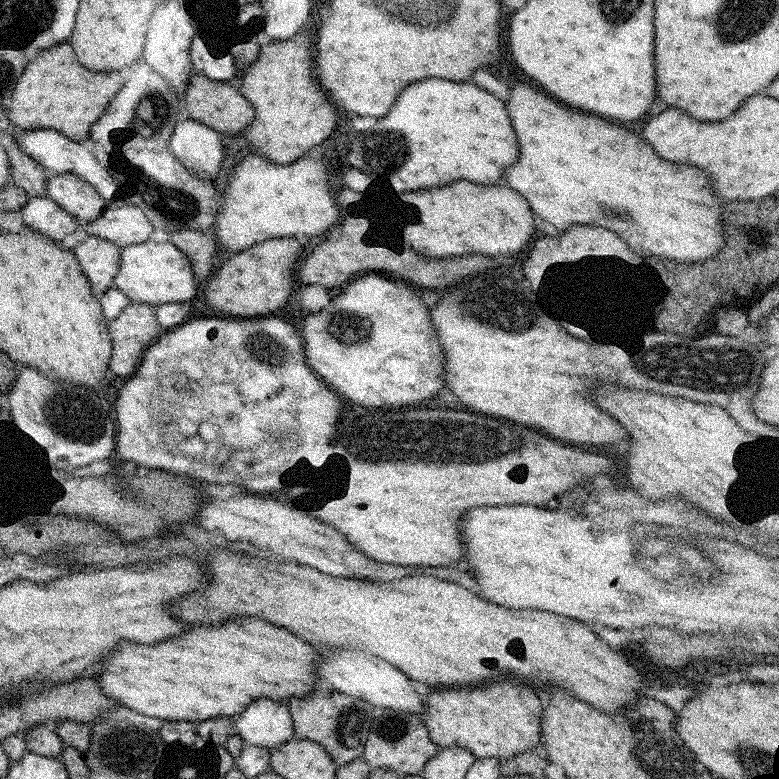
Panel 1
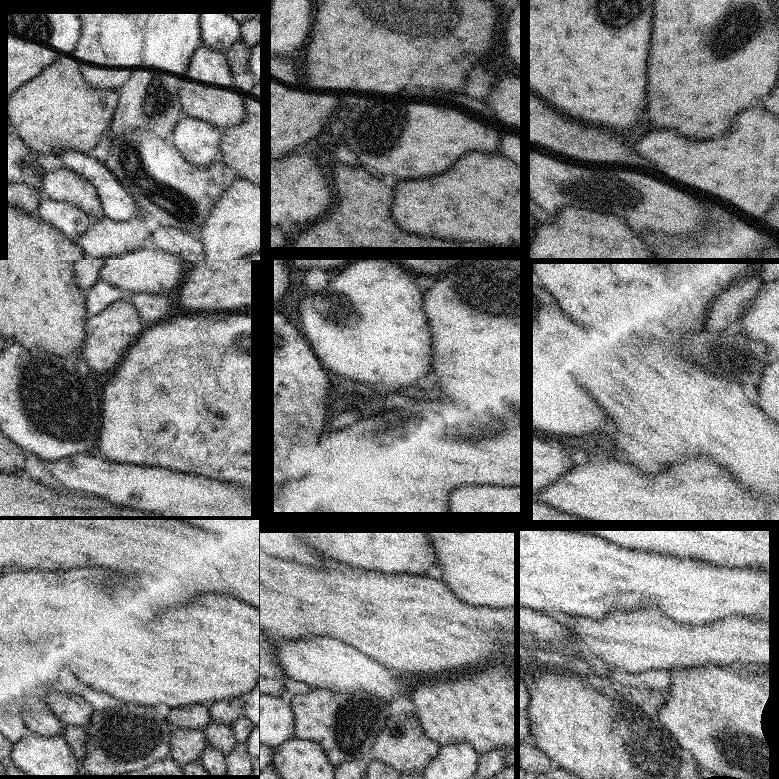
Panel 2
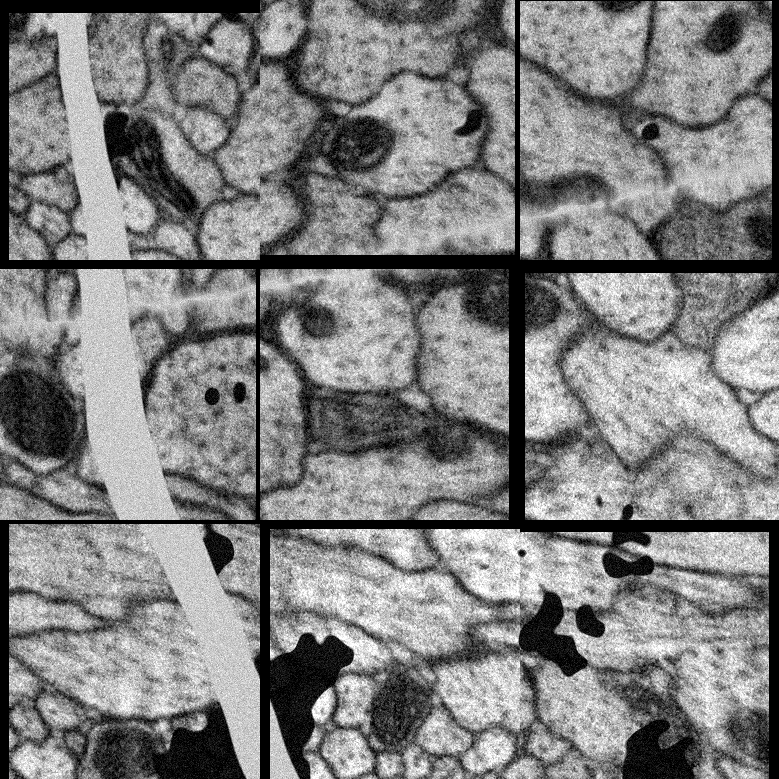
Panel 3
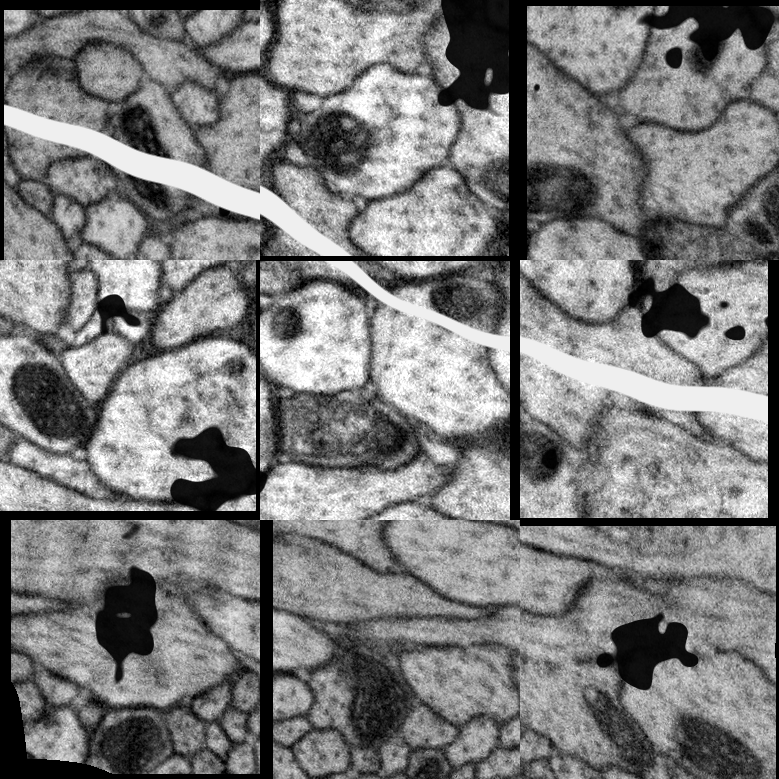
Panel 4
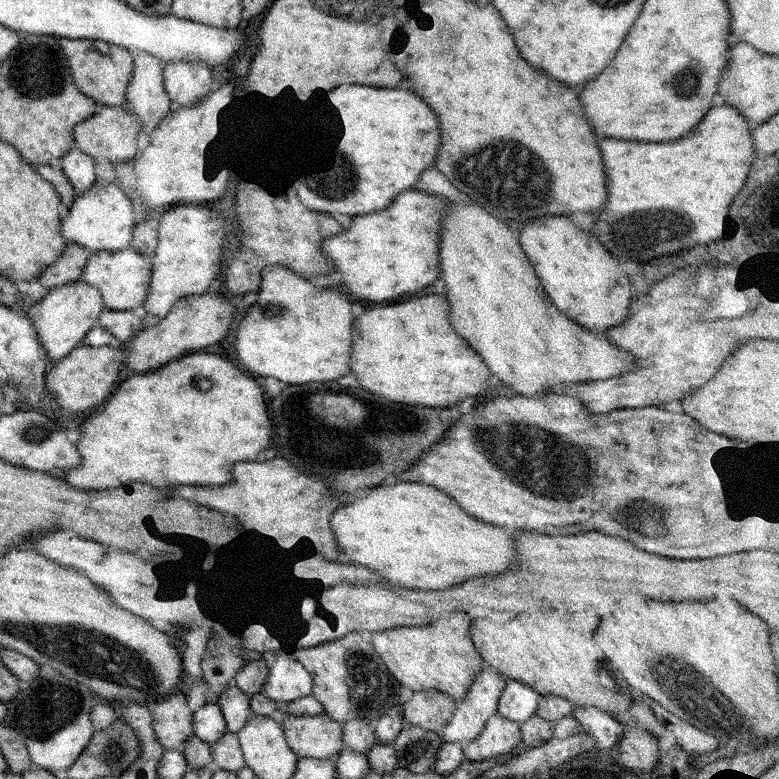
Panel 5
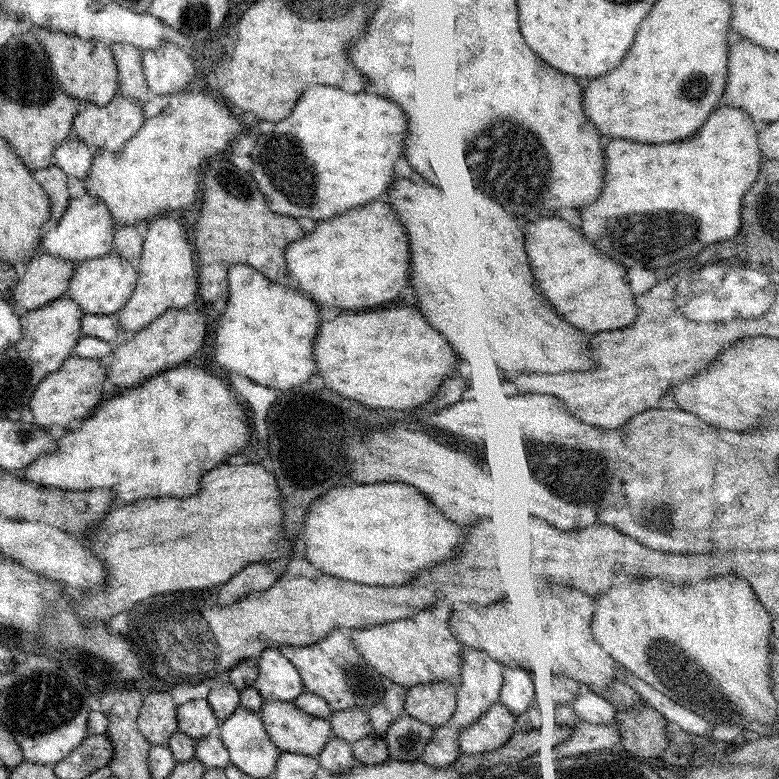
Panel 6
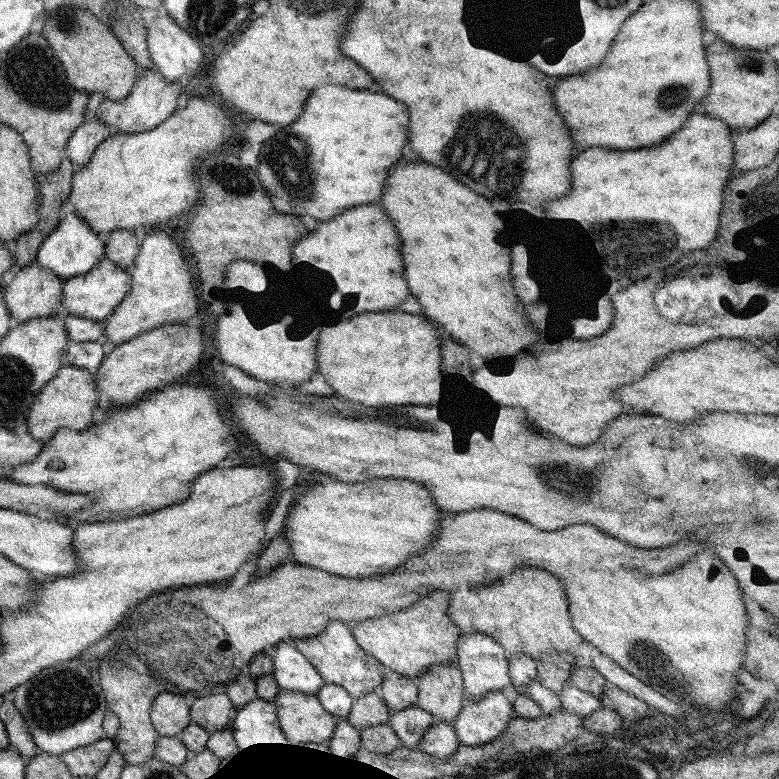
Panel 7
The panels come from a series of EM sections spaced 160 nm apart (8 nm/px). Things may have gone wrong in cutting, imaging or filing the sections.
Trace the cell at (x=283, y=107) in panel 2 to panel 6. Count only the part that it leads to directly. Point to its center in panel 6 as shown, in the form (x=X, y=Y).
(x=160, y=170)

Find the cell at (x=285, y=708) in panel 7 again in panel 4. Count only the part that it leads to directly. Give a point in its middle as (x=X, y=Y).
(x=320, y=753)

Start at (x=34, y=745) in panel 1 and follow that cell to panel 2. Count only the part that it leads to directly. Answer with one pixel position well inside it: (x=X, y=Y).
(x=38, y=718)

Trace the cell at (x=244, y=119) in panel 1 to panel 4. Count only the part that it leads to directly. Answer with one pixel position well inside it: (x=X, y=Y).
(x=172, y=63)

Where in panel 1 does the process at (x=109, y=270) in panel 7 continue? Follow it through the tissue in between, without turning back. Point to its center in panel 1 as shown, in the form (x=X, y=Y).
(x=158, y=274)

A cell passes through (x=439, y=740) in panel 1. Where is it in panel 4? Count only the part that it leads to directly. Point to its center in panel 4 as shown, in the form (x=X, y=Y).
(x=460, y=683)

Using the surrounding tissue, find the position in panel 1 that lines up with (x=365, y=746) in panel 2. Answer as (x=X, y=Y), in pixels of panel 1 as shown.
(x=366, y=739)

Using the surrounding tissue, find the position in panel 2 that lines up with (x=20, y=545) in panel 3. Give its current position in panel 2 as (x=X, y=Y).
(x=28, y=530)

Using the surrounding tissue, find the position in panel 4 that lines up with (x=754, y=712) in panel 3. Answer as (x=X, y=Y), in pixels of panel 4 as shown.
(x=717, y=738)

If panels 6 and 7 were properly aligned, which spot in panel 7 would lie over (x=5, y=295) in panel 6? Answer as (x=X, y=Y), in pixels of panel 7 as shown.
(x=7, y=295)

